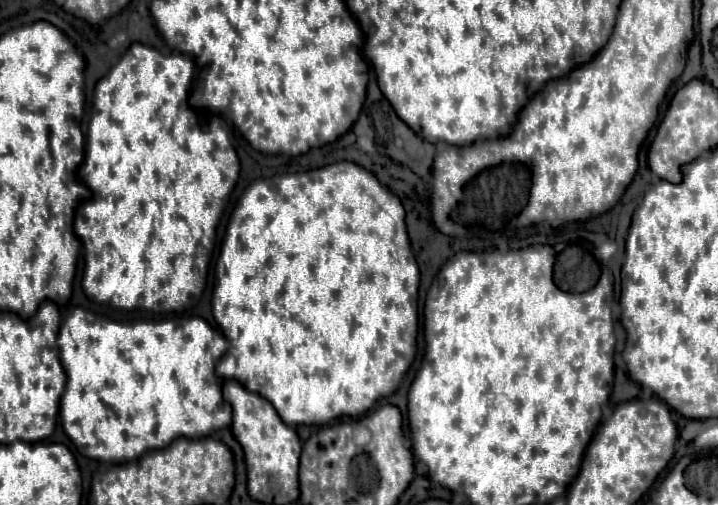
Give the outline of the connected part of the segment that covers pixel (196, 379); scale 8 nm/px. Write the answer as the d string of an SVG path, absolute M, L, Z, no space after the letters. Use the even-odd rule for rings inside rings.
M75 309L59 331L59 353L67 373L61 419L73 445L91 459L123 463L155 447L167 447L175 437L199 439L227 427L231 405L223 399L221 381L215 375L215 357L225 353L225 343L219 347L217 339L219 333L201 317L129 321L127 311L109 309L107 315Z

